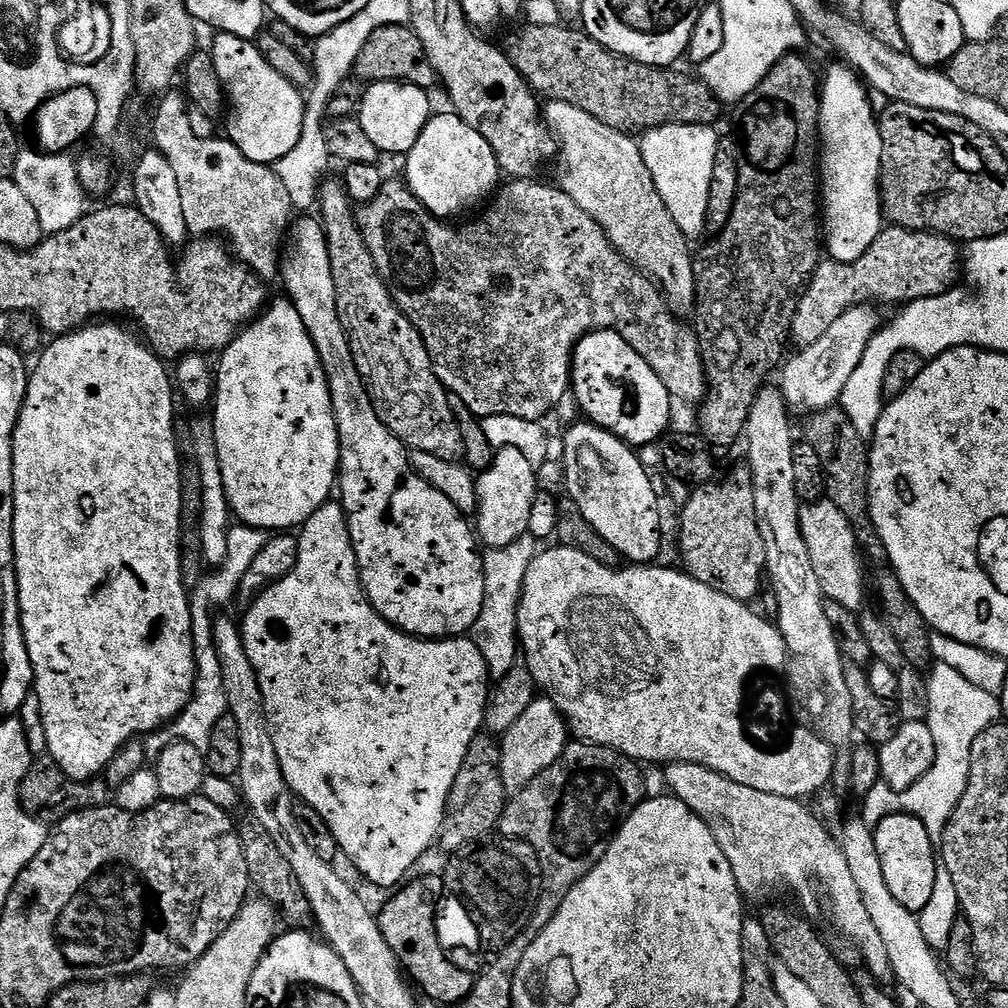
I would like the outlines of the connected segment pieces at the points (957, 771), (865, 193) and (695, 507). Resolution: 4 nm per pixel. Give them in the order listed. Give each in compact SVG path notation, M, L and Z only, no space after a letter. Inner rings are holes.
M933 663L931 667L932 673L927 673L926 676L926 723L930 734L934 734L936 763L930 766L925 776L914 782L914 786L901 792L895 792L890 785L883 782L876 784L870 794L862 797L862 804L865 817L879 818L890 816L894 812L905 812L908 816L918 818L918 822L926 826L926 834L930 834L934 842L939 842L944 839L944 831L958 802L962 802L962 794L966 790L970 774L970 754L974 750L974 742L978 734L982 734L1001 719L1002 705L999 696L986 694L982 686L974 686L974 682L962 678L962 674L954 670L954 666Z
M837 62L828 73L823 73L822 87L820 88L820 138L819 143L822 145L822 151L818 156L818 180L822 185L822 244L826 249L827 255L838 262L854 262L874 246L874 238L885 227L886 220L882 215L882 205L880 202L880 163L882 162L882 134L878 123L877 113L872 113L872 104L868 101L870 97L869 89L857 73L843 63Z
M736 468L724 481L702 484L680 512L683 571L735 600L752 602L766 572L766 546L754 508L752 469ZM721 483L721 484L720 484Z

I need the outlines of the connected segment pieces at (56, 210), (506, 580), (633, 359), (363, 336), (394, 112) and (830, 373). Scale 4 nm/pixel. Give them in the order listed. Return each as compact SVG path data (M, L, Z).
M25 149L16 159L12 179L30 199L34 210L38 211L39 224L47 235L68 230L86 214L84 200L86 193L77 174L77 163L67 153L45 153L40 150Z
M525 534L510 542L510 546L489 548L483 553L484 601L482 614L478 614L478 622L474 622L470 638L478 650L482 650L482 658L486 658L488 674L493 681L506 678L506 674L510 674L518 662L518 606L522 598L522 586L526 582L526 570L530 570L530 562L534 562L537 551L537 539Z
M590 332L576 343L576 350L572 353L570 388L574 396L576 392L576 400L591 423L612 432L629 446L657 443L669 431L668 423L672 420L674 407L672 396L666 386L662 386L662 378L650 370L646 358L642 358L642 354L638 354L638 350L629 346L617 332Z
M325 179L319 186L319 204L318 219L324 227L330 250L338 314L342 318L358 374L362 374L378 418L412 452L426 450L426 454L446 458L446 462L463 461L462 430L454 418L454 410L450 410L450 393L434 374L432 359L419 330L396 305L396 299L376 270L349 189L344 189L336 180Z
M382 82L369 84L358 107L358 121L366 138L379 149L381 153L400 152L407 154L418 142L418 134L426 126L426 122L433 115L434 109L428 101L429 93L413 84L395 84Z
M860 304L846 310L846 314L842 314L842 318L838 318L822 338L818 338L818 342L797 351L797 356L783 365L784 373L778 387L789 409L796 411L797 408L804 413L823 412L839 401L846 382L850 382L850 374L858 370L858 362L866 346L882 327L880 312L881 309L872 304Z

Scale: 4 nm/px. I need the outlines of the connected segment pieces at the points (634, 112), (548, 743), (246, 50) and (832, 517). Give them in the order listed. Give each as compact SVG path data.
M529 23L525 27L513 38L512 45L507 45L506 51L512 64L523 74L525 82L541 97L570 102L570 106L578 106L578 110L594 114L598 122L629 134L643 134L667 124L712 126L717 123L715 120L720 116L722 101L709 90L703 79L695 75L683 76L677 70L651 68L637 60L628 60L609 48L603 48L593 36L576 26L565 26L563 23L552 26Z
M547 698L532 700L530 706L526 706L526 714L522 714L522 718L518 718L512 729L502 736L500 773L504 779L503 791L515 794L530 786L530 782L534 782L534 778L538 778L542 770L550 767L564 753L569 743L568 722L558 710L558 706L554 706L554 702Z
M225 32L215 38L217 40L210 45L212 61L230 105L226 112L227 139L250 162L273 166L298 145L302 135L305 93L286 82L286 78L266 62L253 41Z
M827 498L814 500L800 509L800 529L825 600L833 600L838 602L838 606L846 606L846 610L859 613L865 607L864 568L860 565L862 552L856 543L856 531L846 514L842 514L842 510Z

